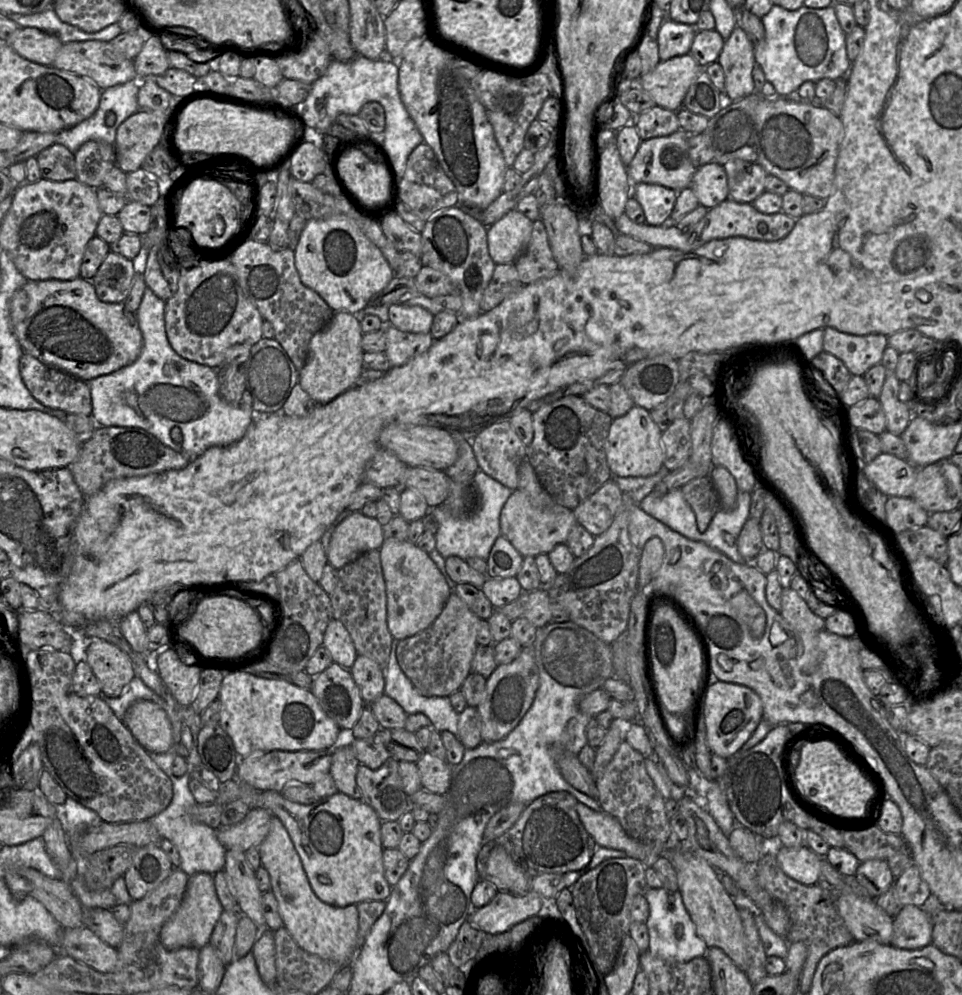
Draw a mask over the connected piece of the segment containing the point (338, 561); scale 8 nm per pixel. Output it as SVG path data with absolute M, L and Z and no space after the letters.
M355 511L334 530L327 561L339 570L359 555L379 550L383 542L383 526L376 518L369 518L360 511Z

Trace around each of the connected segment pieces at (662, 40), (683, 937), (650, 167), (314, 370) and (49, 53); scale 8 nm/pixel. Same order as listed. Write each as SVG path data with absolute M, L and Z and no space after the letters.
M665 19L658 30L660 60L689 54L696 31L695 25Z
M646 888L644 896L649 903L649 916L645 923L649 933L648 951L651 954L677 962L688 962L693 958L706 955L709 947L697 935L695 925L684 906L679 890L668 892L665 888Z
M683 129L668 135L642 140L634 158L627 166L632 184L659 184L673 190L690 187L696 167L689 157L689 133Z
M344 311L335 312L329 323L310 340L308 356L299 373L299 384L316 405L325 405L361 382L363 332L356 317Z
M19 27L2 43L8 44L23 58L45 66L52 66L63 45L57 36L35 27Z

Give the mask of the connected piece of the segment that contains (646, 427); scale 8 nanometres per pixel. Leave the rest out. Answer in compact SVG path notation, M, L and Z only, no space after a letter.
M634 405L628 413L612 420L606 442L606 458L615 477L647 477L664 465L662 431L650 416L650 411Z

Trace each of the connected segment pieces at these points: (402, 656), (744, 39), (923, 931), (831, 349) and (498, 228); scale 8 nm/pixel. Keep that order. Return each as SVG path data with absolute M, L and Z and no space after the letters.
M451 591L442 612L428 628L398 642L398 664L423 696L449 697L460 689L471 673L479 624L480 618Z
M736 26L725 40L717 62L725 75L725 91L732 100L740 100L755 91L752 70L756 64L753 41Z
M914 905L900 906L893 917L893 934L890 945L915 950L932 942L932 917L920 907Z
M825 327L823 350L840 359L852 375L861 375L872 366L881 363L888 346L888 336L871 333L854 335Z
M516 209L509 211L487 229L488 251L496 264L515 263L526 250L533 221Z

